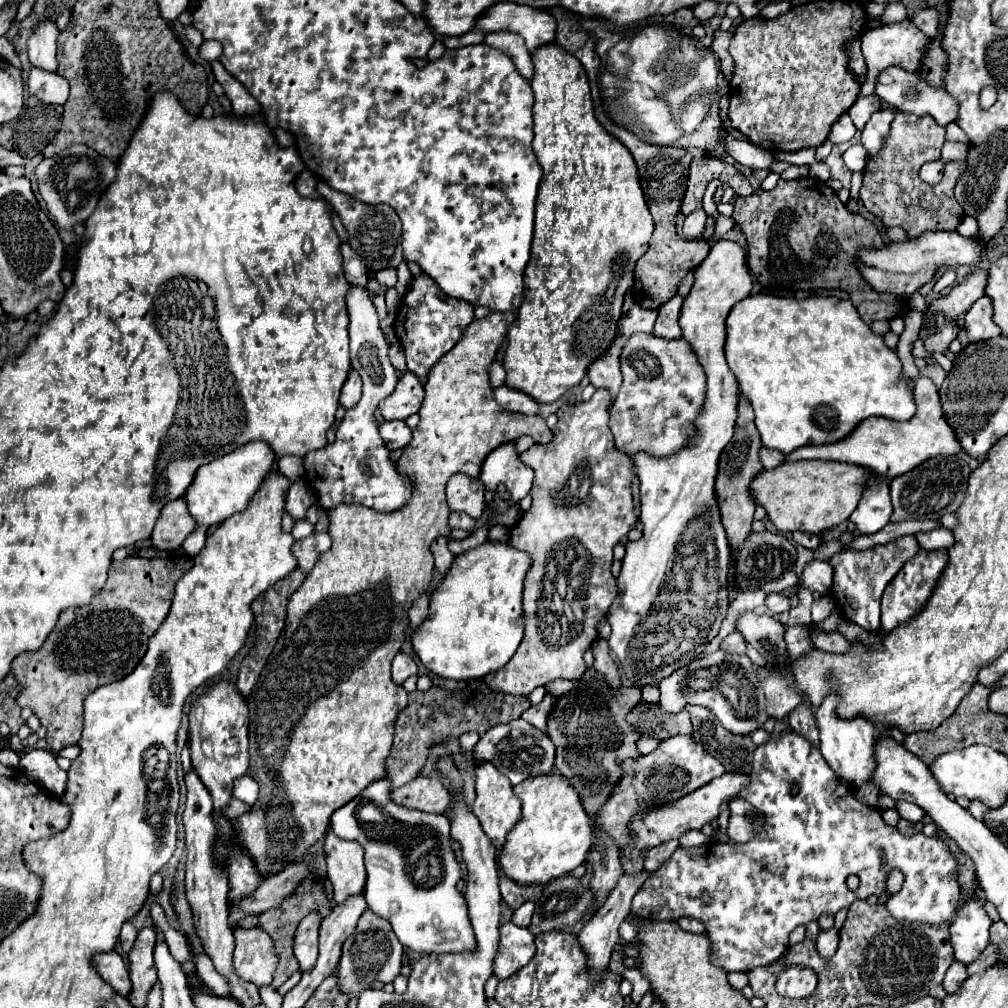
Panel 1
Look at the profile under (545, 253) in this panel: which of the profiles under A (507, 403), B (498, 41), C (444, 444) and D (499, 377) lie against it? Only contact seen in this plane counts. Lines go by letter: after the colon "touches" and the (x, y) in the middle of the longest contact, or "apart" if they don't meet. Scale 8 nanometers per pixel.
A: touches (524, 392)
B: touches (532, 66)
C: touches (509, 324)
D: touches (505, 373)

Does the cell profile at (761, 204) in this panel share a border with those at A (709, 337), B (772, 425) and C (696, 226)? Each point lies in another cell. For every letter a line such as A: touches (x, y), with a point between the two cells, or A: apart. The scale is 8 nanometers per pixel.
A: touches (747, 264)
B: touches (857, 312)
C: apart

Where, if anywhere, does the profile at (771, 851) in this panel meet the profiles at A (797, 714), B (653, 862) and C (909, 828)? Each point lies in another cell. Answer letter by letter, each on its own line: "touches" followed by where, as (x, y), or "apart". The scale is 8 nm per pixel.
A: touches (803, 736)
B: touches (664, 861)
C: touches (906, 835)

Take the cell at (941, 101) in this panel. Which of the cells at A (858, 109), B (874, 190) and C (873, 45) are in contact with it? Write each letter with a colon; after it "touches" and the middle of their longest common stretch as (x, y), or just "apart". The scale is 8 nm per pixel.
A: touches (880, 98)
B: touches (920, 115)
C: touches (890, 67)

